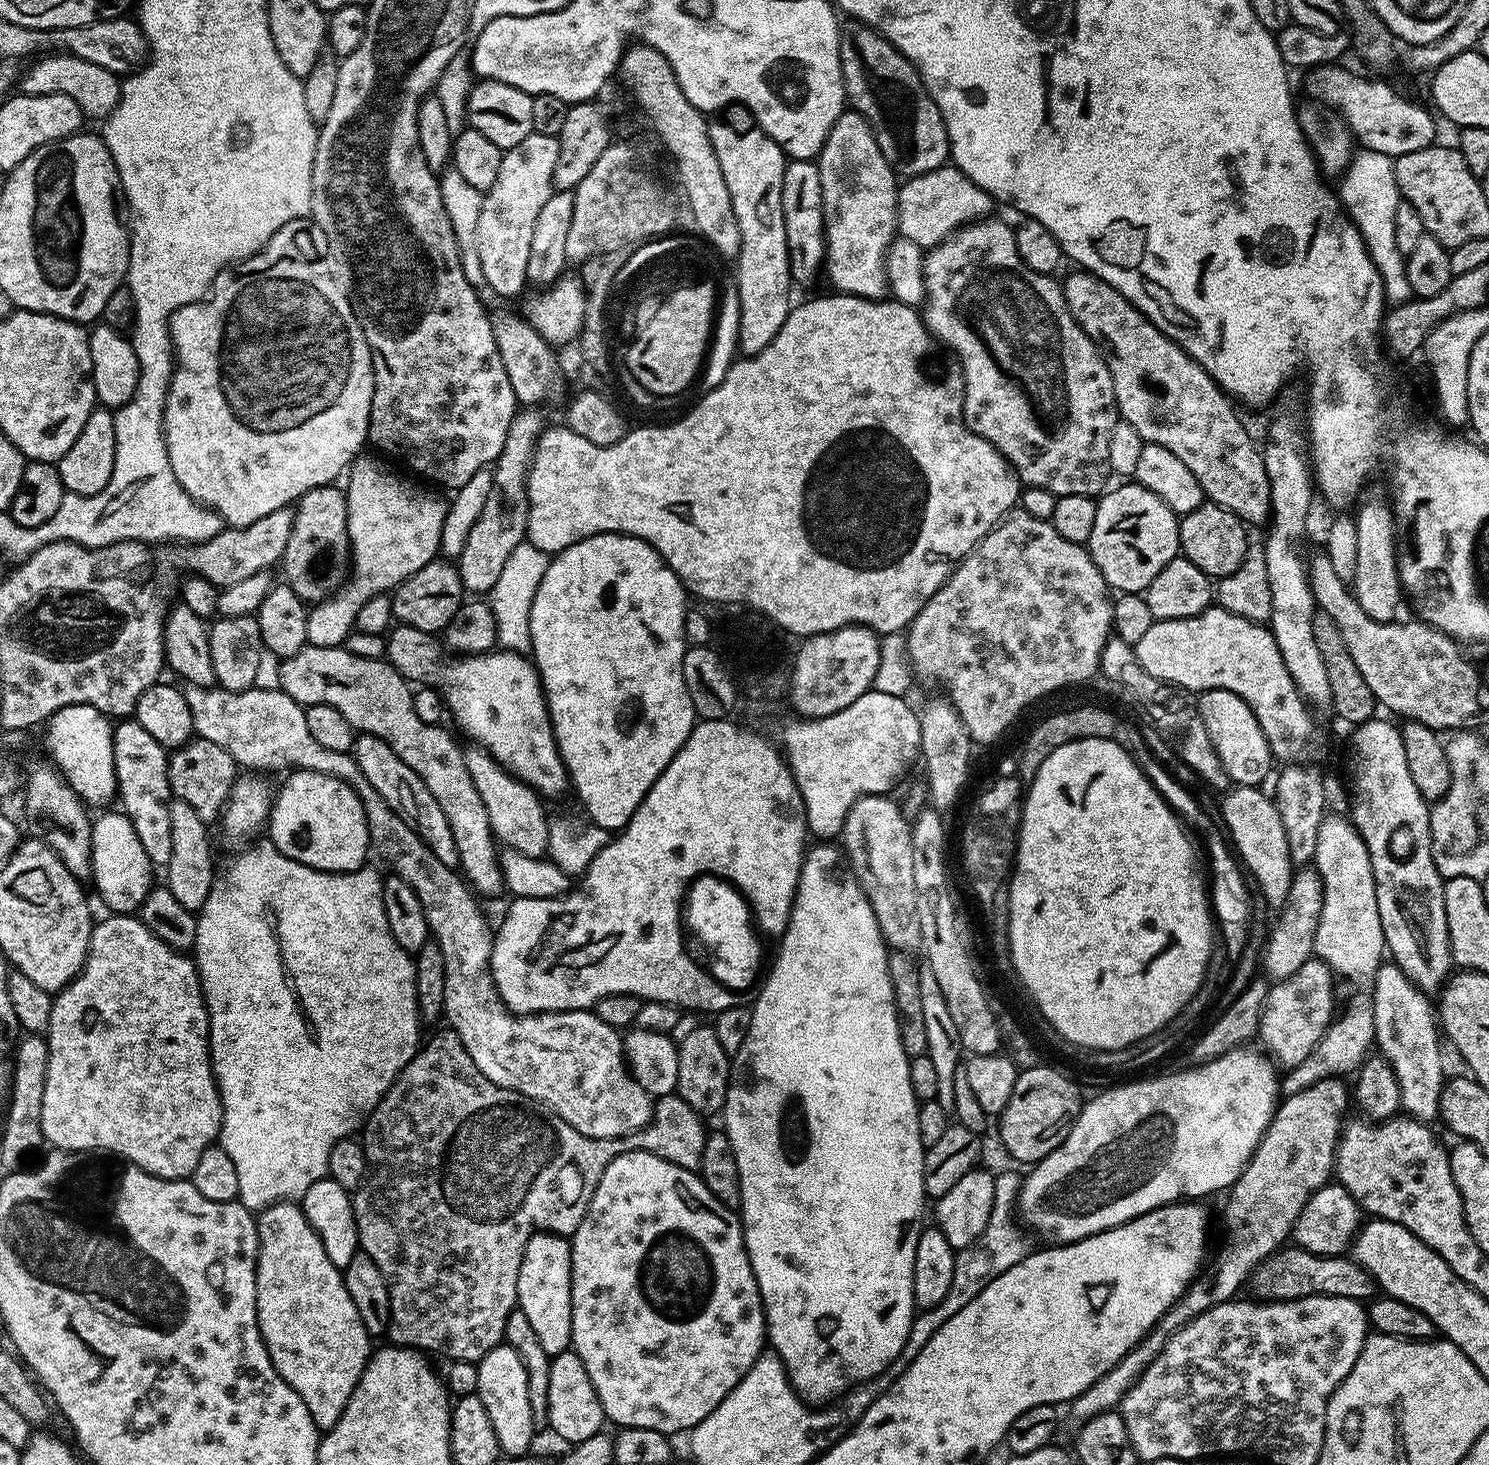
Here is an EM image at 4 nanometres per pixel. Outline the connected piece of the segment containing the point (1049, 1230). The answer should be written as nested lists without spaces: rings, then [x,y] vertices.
[[[1241,1046],[1235,1048],[1234,1050],[1230,1050],[1226,1054],[1222,1054],[1217,1060],[1206,1060],[1203,1061],[1199,1066],[1192,1066],[1196,1068],[1188,1068],[1185,1072],[1172,1072],[1169,1076],[1160,1076],[1157,1080],[1136,1080],[1133,1084],[1120,1084],[1117,1088],[1108,1088],[1105,1092],[1100,1092],[1096,1097],[1093,1098],[1092,1101],[1085,1103],[1083,1107],[1080,1109],[1080,1113],[1078,1114],[1078,1118],[1074,1122],[1074,1126],[1070,1131],[1066,1134],[1066,1138],[1062,1143],[1057,1146],[1050,1154],[1046,1154],[1046,1158],[1042,1158],[1036,1164],[1031,1165],[1030,1171],[1032,1172],[1029,1176],[1025,1175],[1023,1177],[1019,1193],[1016,1198],[1016,1208],[1018,1209],[1018,1213],[1020,1212],[1020,1216],[1025,1220],[1026,1223],[1029,1224],[1030,1227],[1033,1228],[1034,1231],[1037,1232],[1040,1236],[1045,1236],[1045,1241],[1048,1242],[1071,1242],[1073,1240],[1081,1240],[1082,1238],[1086,1238],[1087,1236],[1093,1236],[1094,1234],[1098,1234],[1099,1232],[1105,1232],[1108,1228],[1113,1228],[1114,1226],[1118,1226],[1119,1224],[1124,1224],[1127,1220],[1134,1219],[1135,1216],[1141,1216],[1142,1214],[1146,1214],[1150,1210],[1154,1210],[1155,1208],[1160,1208],[1164,1204],[1174,1204],[1177,1202],[1187,1201],[1189,1198],[1204,1198],[1200,1196],[1208,1196],[1211,1192],[1220,1192],[1223,1193],[1225,1190],[1231,1189],[1233,1182],[1240,1177],[1242,1174],[1242,1170],[1248,1165],[1248,1159],[1252,1157],[1254,1154],[1254,1150],[1258,1146],[1258,1142],[1263,1138],[1266,1134],[1266,1130],[1270,1126],[1270,1122],[1272,1121],[1272,1115],[1276,1113],[1276,1105],[1278,1103],[1278,1097],[1280,1096],[1280,1080],[1278,1079],[1278,1068],[1275,1063],[1263,1051],[1257,1050],[1255,1052],[1252,1049],[1252,1046]]]

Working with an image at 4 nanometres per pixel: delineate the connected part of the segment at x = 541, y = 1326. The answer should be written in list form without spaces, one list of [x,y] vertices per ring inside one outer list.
[[[541,1230],[535,1232],[526,1242],[526,1250],[522,1254],[522,1266],[518,1266],[518,1294],[516,1295],[516,1308],[526,1314],[526,1318],[530,1322],[530,1327],[534,1330],[535,1336],[538,1337],[538,1342],[542,1346],[542,1350],[546,1350],[546,1354],[551,1358],[569,1351],[572,1346],[572,1245],[569,1237],[558,1236],[555,1232]]]

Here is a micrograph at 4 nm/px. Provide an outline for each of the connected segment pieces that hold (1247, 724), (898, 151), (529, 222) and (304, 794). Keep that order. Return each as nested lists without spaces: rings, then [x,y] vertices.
[[[1215,688],[1209,692],[1199,693],[1198,711],[1229,781],[1236,786],[1263,785],[1263,780],[1267,778],[1272,764],[1274,765],[1274,757],[1266,742],[1266,734],[1262,734],[1262,726],[1254,710],[1250,710],[1250,706],[1246,706],[1246,702],[1238,694]]]
[[[854,19],[847,23],[840,30],[844,94],[854,111],[870,122],[892,171],[907,178],[945,167],[950,160],[948,131],[916,67],[875,28]]]
[[[532,132],[526,138],[522,138],[522,142],[518,142],[518,146],[507,149],[502,158],[502,167],[498,169],[498,182],[494,182],[494,186],[490,186],[490,190],[484,193],[484,201],[482,202],[482,210],[478,214],[478,238],[476,245],[478,246],[478,254],[482,258],[482,274],[484,275],[485,285],[490,289],[493,288],[500,296],[516,296],[528,284],[528,275],[526,274],[526,262],[530,254],[530,242],[534,235],[534,221],[538,218],[542,206],[546,206],[548,199],[552,197],[554,191],[552,187],[552,179],[554,178],[554,162],[558,162],[558,146],[559,139],[554,136],[547,136],[546,134],[538,134]]]
[[[292,770],[287,773],[288,776],[284,780],[284,785],[278,788],[272,802],[272,811],[268,813],[268,822],[266,825],[267,839],[272,841],[275,848],[282,854],[286,854],[286,858],[290,858],[299,864],[305,864],[311,868],[317,868],[323,872],[353,872],[359,868],[365,867],[367,856],[370,856],[370,841],[368,838],[368,827],[366,826],[366,814],[362,810],[362,802],[358,798],[356,791],[349,784],[342,782],[338,778],[334,778],[330,774],[322,774],[321,772],[311,772],[310,770]]]

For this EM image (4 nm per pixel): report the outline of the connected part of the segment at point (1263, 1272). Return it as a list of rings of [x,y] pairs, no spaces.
[[[1285,1246],[1259,1264],[1252,1271],[1251,1288],[1251,1295],[1260,1302],[1297,1300],[1303,1296],[1337,1296],[1364,1302],[1375,1297],[1378,1292],[1375,1278],[1355,1259],[1347,1255],[1315,1256],[1295,1246]]]

